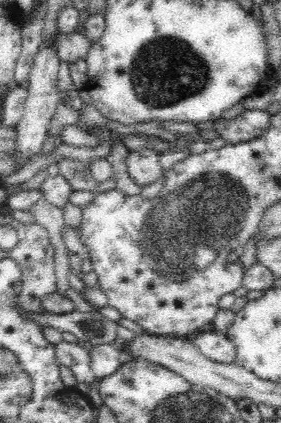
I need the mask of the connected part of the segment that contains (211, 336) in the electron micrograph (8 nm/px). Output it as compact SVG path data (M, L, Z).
M209 327L201 330L201 333L195 337L194 344L205 357L217 363L235 363L236 346L234 343L225 335L213 333Z

